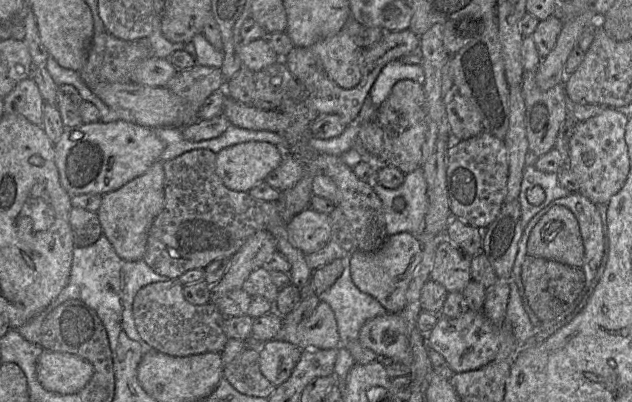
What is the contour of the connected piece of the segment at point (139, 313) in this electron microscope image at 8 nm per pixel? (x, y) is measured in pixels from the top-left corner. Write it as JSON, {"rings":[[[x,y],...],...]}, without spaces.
{"rings":[[[178,279],[151,283],[134,297],[133,318],[141,338],[154,350],[174,357],[208,352],[221,353],[228,337],[223,332],[224,317],[212,302],[192,305],[183,296]]]}

